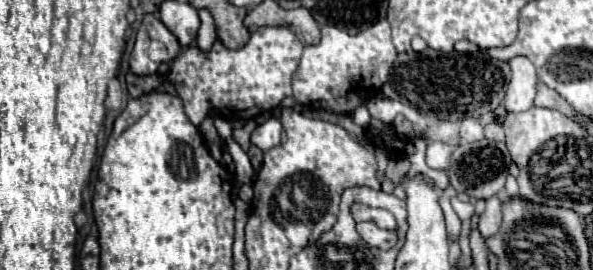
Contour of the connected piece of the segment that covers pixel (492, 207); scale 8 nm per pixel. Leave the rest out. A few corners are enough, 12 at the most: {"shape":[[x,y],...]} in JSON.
{"shape":[[502,197],[486,201],[478,231],[494,237],[502,225]]}

